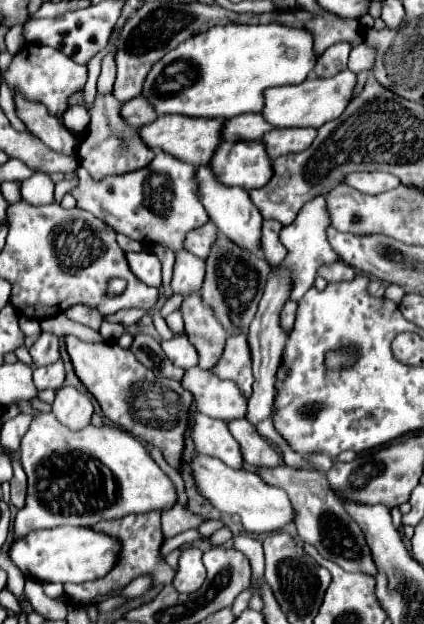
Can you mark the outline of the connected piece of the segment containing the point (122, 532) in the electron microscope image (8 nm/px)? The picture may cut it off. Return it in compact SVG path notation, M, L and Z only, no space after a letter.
M143 513L143 515L127 515L121 519L113 519L113 521L103 521L99 525L95 525L97 531L103 531L107 535L113 535L117 541L121 541L123 549L121 549L121 557L119 563L111 569L111 573L107 573L107 577L97 579L97 581L89 581L89 583L81 583L81 585L63 585L65 593L69 597L73 597L77 603L79 601L87 601L93 599L97 595L109 593L113 589L125 587L131 579L145 575L145 573L153 573L153 585L167 585L173 581L173 569L159 559L159 547L163 543L163 535L161 535L161 523L159 523L159 513Z

